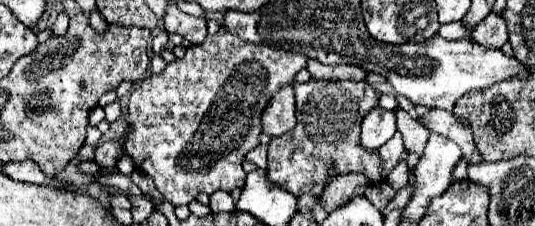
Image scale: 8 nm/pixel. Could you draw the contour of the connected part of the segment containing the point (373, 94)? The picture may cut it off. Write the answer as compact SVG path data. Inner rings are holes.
M309 80L305 84L295 84L295 100L297 100L297 126L287 132L281 138L273 138L269 144L269 170L267 176L281 188L289 190L295 196L301 196L303 192L313 194L319 198L327 186L329 170L337 170L339 174L351 174L351 172L363 172L373 184L381 178L381 160L375 152L365 152L359 142L359 126L363 118L379 106L381 94L369 84L369 82L321 82L321 80Z

